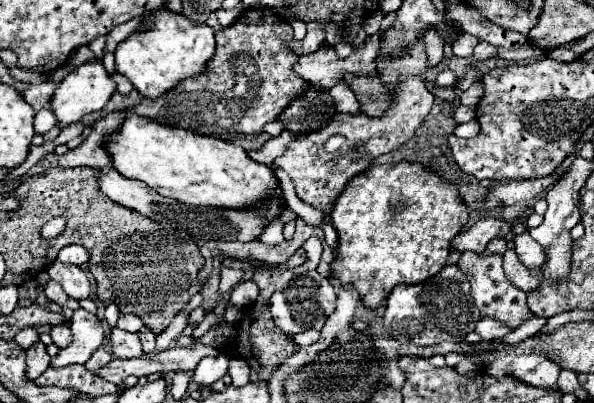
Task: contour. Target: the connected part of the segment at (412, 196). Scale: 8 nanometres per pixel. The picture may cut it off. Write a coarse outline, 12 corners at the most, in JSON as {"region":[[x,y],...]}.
{"region":[[418,163],[348,181],[332,277],[376,309],[446,265],[468,223]]}

